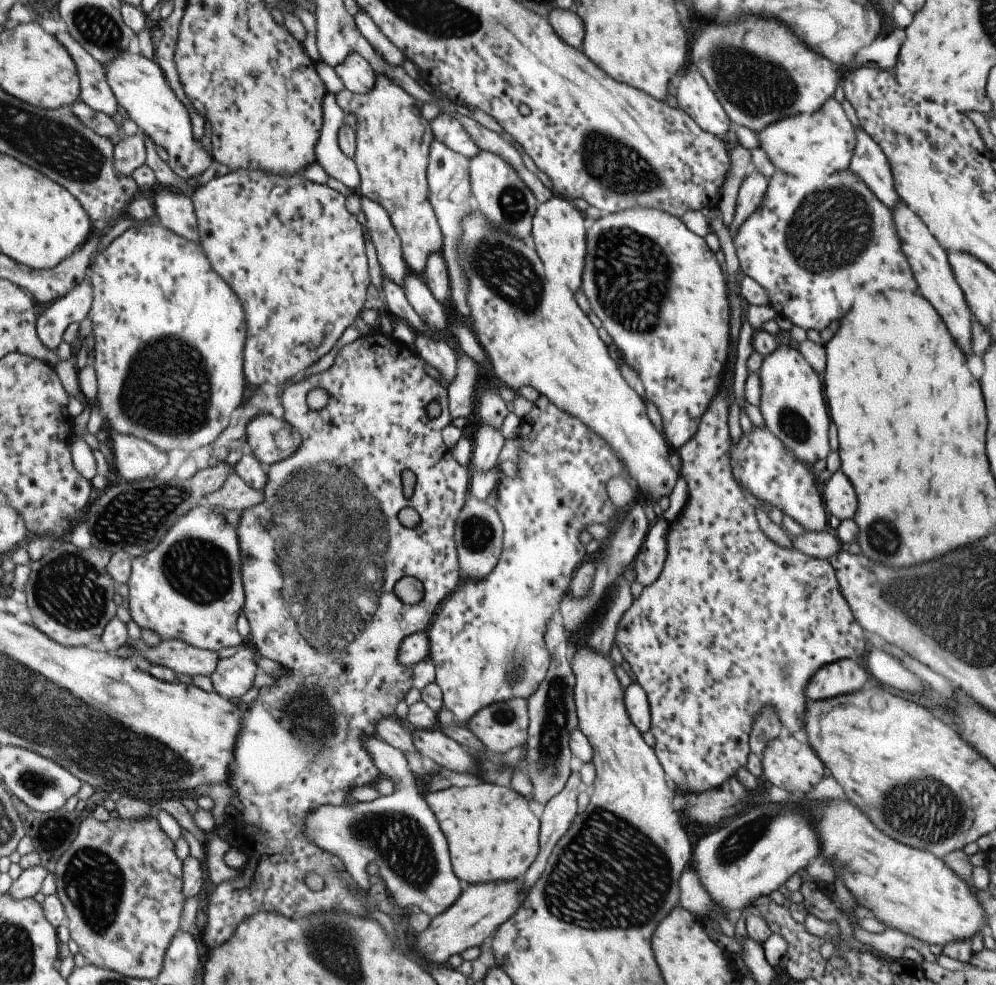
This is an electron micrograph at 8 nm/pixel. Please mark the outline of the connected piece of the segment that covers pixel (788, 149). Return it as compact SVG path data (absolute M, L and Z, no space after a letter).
M833 95L813 114L787 116L754 134L758 141L757 148L765 152L775 170L804 181L817 180L847 170L855 146L853 127Z

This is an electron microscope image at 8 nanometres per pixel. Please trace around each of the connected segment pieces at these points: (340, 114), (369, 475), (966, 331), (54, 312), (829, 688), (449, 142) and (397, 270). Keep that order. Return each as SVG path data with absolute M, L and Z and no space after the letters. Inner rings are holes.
M325 91L321 100L322 125L319 138L315 142L315 163L322 170L339 180L350 192L357 192L359 175L355 168L354 159L347 158L338 146L338 134L344 120L344 112L337 106L334 94Z
M374 330L366 335L359 336L350 344L343 346L337 352L333 364L331 364L328 370L320 374L311 374L311 376L296 384L289 384L279 397L280 406L283 410L282 419L298 431L302 440L299 449L291 457L267 466L265 474L266 484L262 490L264 500L256 506L241 511L239 524L235 528L235 532L237 534L237 542L239 542L239 554L241 554L240 570L244 592L242 613L249 625L249 634L245 639L245 644L251 646L258 656L269 658L269 660L281 664L285 668L285 672L281 676L285 677L276 678L277 684L273 684L273 686L259 687L256 698L243 711L241 722L239 722L239 732L237 732L237 738L233 742L233 764L229 768L227 786L231 786L237 792L240 804L237 807L237 814L231 816L230 821L225 823L224 820L221 824L227 826L229 830L233 830L237 842L242 841L237 844L237 847L244 849L247 861L242 867L232 870L229 878L217 884L209 892L209 896L207 896L207 920L205 920L205 928L203 928L201 934L201 940L206 950L215 949L224 944L225 940L231 938L235 926L239 922L247 920L249 916L253 916L255 912L277 912L277 914L281 914L281 916L285 916L289 920L299 920L299 918L305 918L305 916L315 914L315 912L345 912L345 914L351 914L351 916L357 916L357 918L367 918L369 908L375 907L371 901L361 897L352 888L349 888L349 884L343 878L337 876L341 870L345 869L343 864L341 864L341 860L337 856L329 854L329 852L319 850L309 840L305 840L303 828L305 828L305 816L309 812L315 812L319 806L325 806L325 804L345 806L349 802L355 802L347 794L349 788L363 786L363 784L370 786L381 777L379 770L371 762L371 758L365 752L361 742L363 742L365 736L373 736L375 734L375 722L379 722L379 718L395 717L393 712L395 704L403 699L405 692L411 688L411 666L401 666L397 662L399 643L410 634L425 632L435 614L435 608L439 606L439 602L450 595L453 592L453 588L457 586L457 582L459 582L459 564L457 564L457 552L455 550L455 542L453 542L453 528L455 528L453 524L455 524L455 518L457 518L457 514L459 514L459 510L466 500L467 492L469 492L469 472L467 467L461 467L455 463L449 449L442 442L440 431L443 427L449 425L452 420L448 414L449 395L447 390L440 386L439 382L431 379L423 372L423 364L424 361L416 356L415 351L407 350L407 348L397 344L391 333L384 334L379 330ZM315 388L321 388L328 395L328 400L324 408L311 410L311 408L307 407L306 397ZM433 401L439 404L441 413L437 418L431 419L427 418L425 407ZM405 469L410 470L415 475L415 486L409 500L403 498L400 480L401 472ZM406 506L413 508L419 516L419 522L415 528L405 528L397 519L399 510ZM400 576L413 576L415 580L420 580L422 597L417 604L401 604L397 600L397 596L393 592L393 584ZM293 724L323 724L325 732L321 736L315 736L315 734L307 734L307 732L297 730ZM281 742L305 742L307 748L309 748L307 750L307 760L309 762L303 768L299 768L299 772L293 776L293 780L289 780L287 774L283 776L283 772L281 772L281 776L279 776L279 772L275 774L275 770L271 770L271 766L267 768L267 760L273 760L271 756L281 754ZM247 826L257 828L259 832L244 836L244 829ZM307 872L316 872L323 878L322 890L315 892L307 888L303 882Z
M897 200L893 208L889 208L891 218L893 218L893 226L899 240L899 248L903 252L903 256L909 263L913 278L917 283L917 290L929 304L933 310L939 314L939 318L943 320L947 332L951 334L953 342L957 344L957 348L963 354L971 352L971 315L966 299L963 298L963 293L955 277L951 272L949 262L947 262L947 253L939 246L939 242L931 236L931 232L923 221L913 210L909 210L909 206L905 206L905 202Z
M87 267L84 271L82 282L72 288L69 293L61 296L61 299L57 299L53 304L49 304L49 307L45 308L43 312L37 314L35 320L35 333L39 338L43 347L48 350L55 351L62 341L62 335L67 326L71 323L79 323L83 318L86 318L92 302L92 289L90 286L90 279L88 273L90 268Z
M841 658L831 664L821 666L807 682L805 686L805 698L815 700L827 700L839 694L857 692L867 682L867 674L863 668L859 668L854 660Z
M439 113L439 116L428 121L428 123L432 138L445 144L449 150L459 153L468 159L473 158L479 152L480 149L473 144L473 140L463 130L459 120L455 120L453 116Z
M358 195L358 197L381 272L393 284L402 287L408 268L403 260L399 237L382 206L365 196Z

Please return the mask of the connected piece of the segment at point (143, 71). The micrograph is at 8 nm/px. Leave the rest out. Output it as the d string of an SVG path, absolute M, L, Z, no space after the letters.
M125 51L115 61L107 64L107 67L103 67L103 70L117 105L137 125L143 136L155 147L164 149L169 169L185 181L200 177L210 166L212 157L205 152L200 140L194 138L187 110L170 90L153 60Z

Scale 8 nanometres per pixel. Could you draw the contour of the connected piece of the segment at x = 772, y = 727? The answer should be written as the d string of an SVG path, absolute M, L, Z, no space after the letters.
M763 706L761 712L755 716L748 738L748 750L761 756L767 742L784 733L781 722L775 716L775 710L771 706Z

